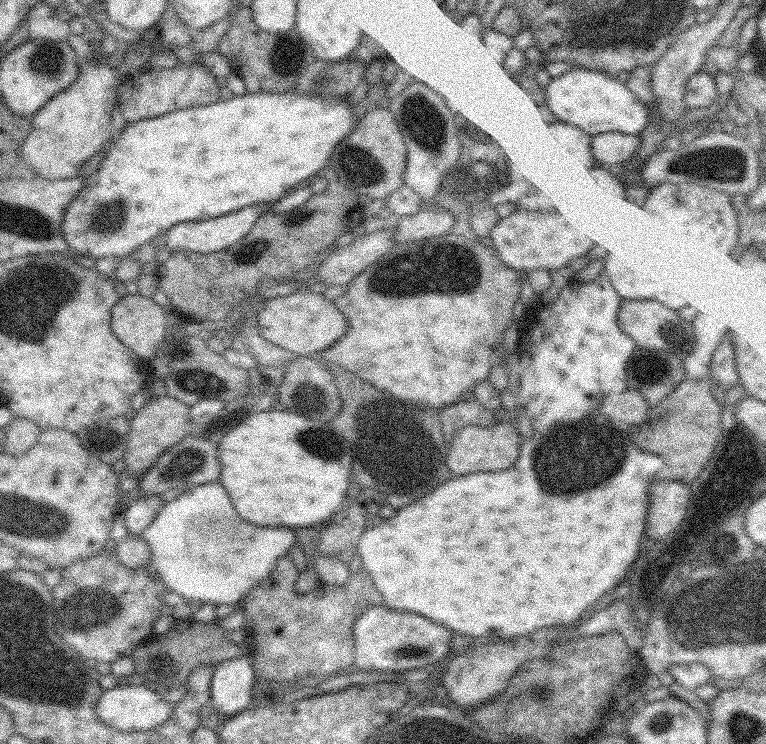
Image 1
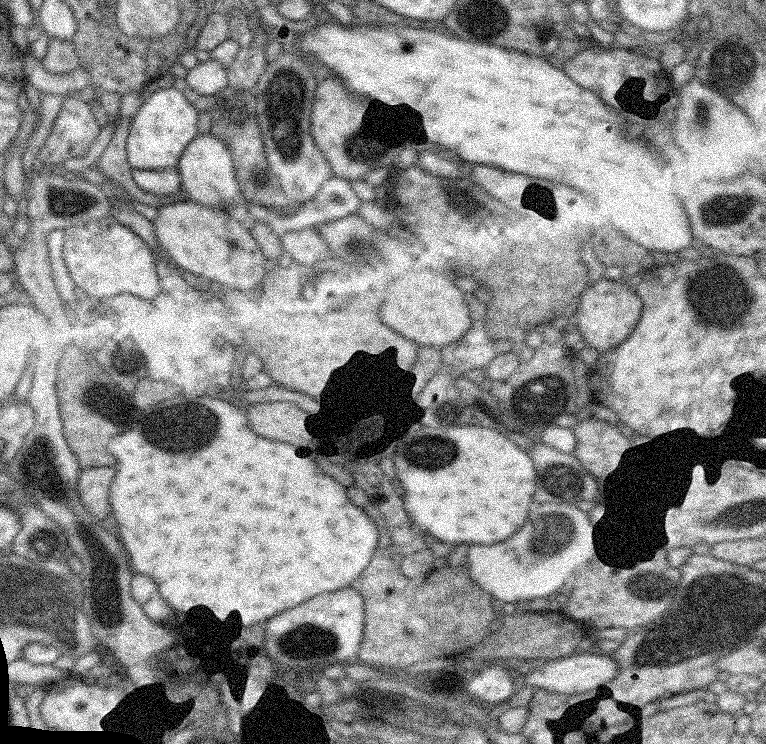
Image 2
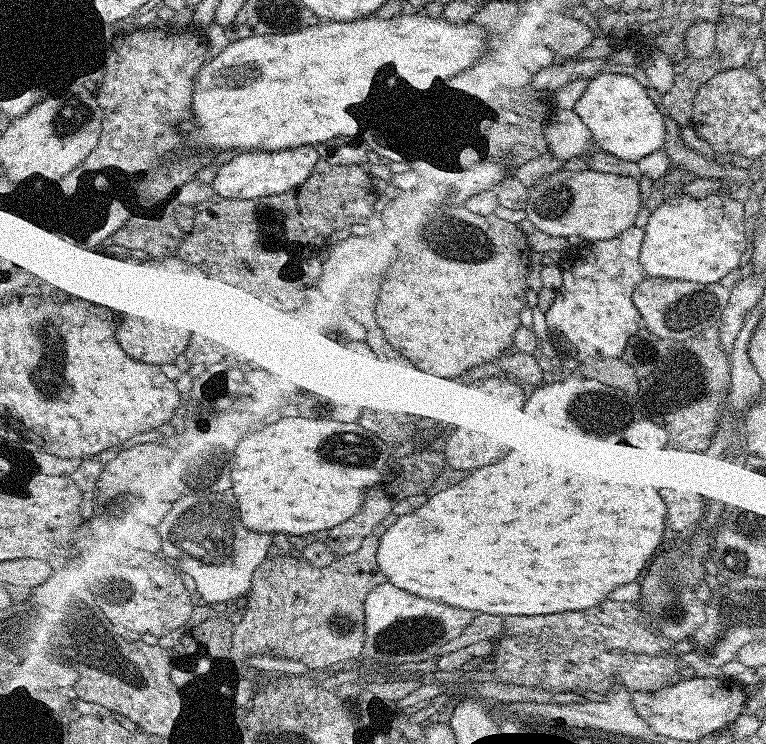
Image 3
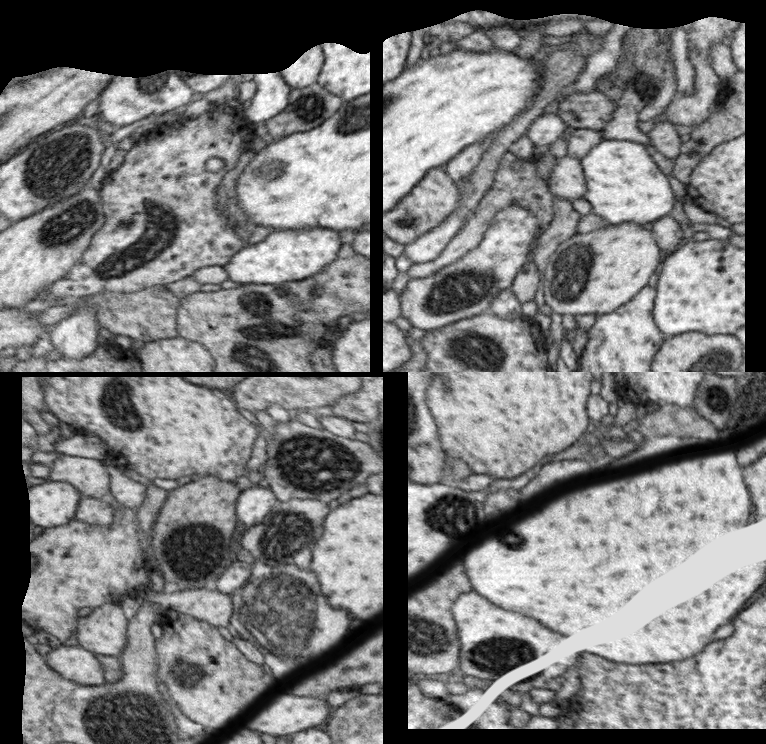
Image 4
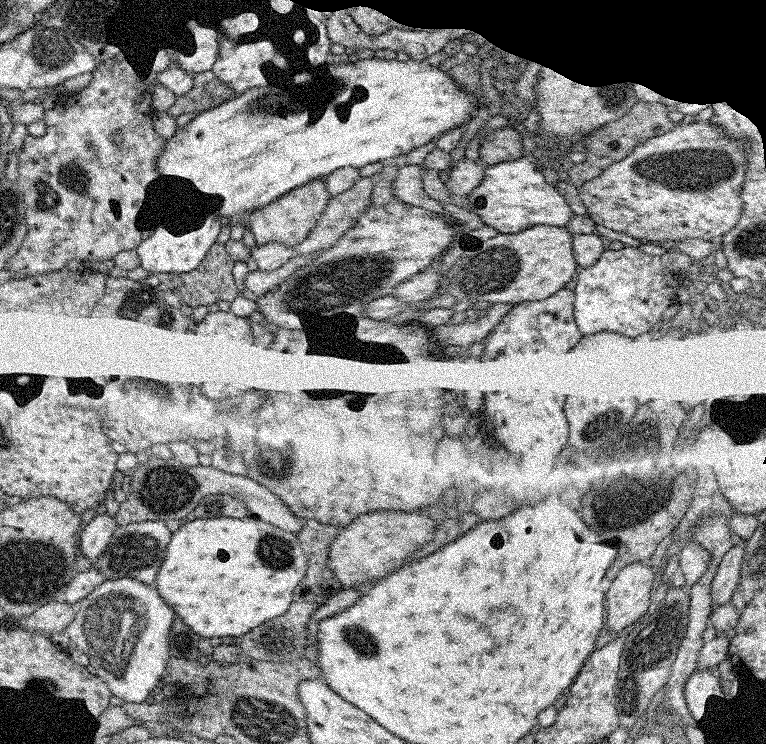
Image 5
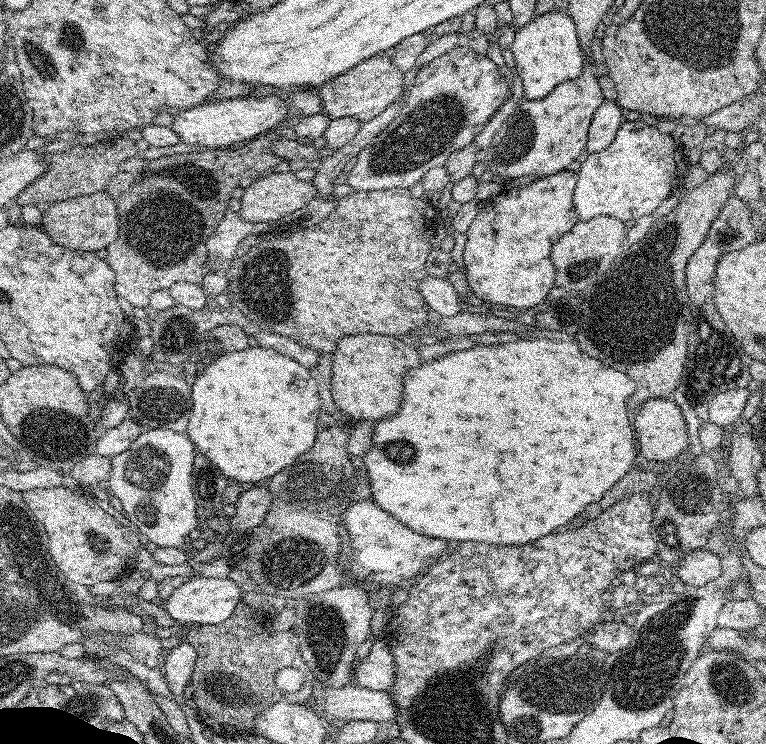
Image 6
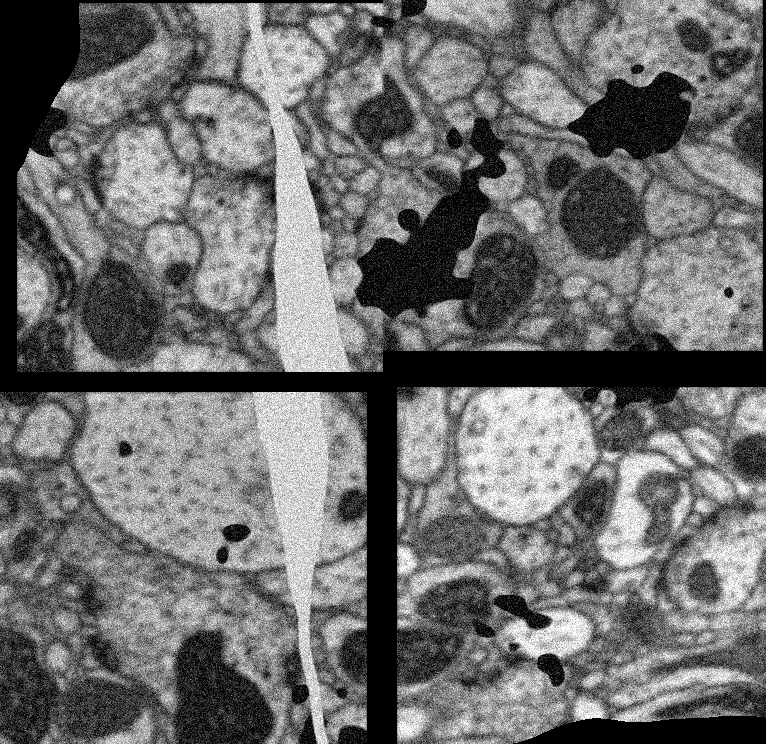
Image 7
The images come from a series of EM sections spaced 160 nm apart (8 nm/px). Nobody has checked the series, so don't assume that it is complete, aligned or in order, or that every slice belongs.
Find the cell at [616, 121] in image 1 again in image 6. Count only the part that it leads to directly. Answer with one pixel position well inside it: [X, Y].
[546, 52]

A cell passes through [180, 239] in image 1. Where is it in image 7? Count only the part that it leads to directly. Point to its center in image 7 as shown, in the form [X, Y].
[538, 93]

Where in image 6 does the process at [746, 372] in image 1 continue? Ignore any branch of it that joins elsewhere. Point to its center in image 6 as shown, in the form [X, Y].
[762, 296]

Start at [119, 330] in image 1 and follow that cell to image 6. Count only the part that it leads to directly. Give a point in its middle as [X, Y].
[99, 213]

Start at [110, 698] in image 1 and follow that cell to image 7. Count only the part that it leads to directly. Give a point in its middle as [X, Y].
[554, 634]

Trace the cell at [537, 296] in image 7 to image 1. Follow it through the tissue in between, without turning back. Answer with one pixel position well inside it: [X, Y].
[430, 327]

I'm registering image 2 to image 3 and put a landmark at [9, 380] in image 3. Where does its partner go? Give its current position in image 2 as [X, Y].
[747, 347]

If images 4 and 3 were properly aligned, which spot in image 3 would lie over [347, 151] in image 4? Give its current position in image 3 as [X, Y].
[316, 63]

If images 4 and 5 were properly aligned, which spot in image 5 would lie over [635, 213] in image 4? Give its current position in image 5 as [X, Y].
[548, 226]

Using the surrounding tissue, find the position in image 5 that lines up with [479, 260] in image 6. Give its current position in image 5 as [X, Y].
[495, 400]

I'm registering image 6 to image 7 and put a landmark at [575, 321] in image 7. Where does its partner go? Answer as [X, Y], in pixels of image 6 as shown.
[185, 334]

